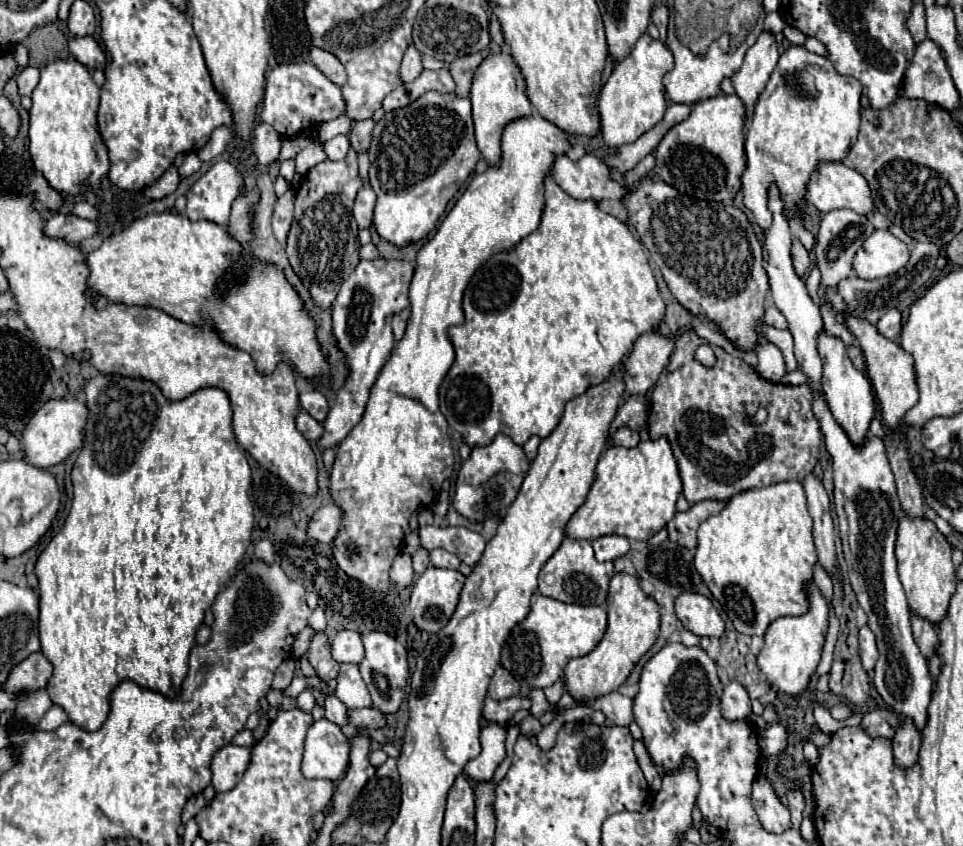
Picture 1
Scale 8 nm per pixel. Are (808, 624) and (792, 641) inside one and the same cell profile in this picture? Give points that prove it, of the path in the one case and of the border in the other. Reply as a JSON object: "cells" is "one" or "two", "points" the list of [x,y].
{"cells":"one","points":[[798,634]]}

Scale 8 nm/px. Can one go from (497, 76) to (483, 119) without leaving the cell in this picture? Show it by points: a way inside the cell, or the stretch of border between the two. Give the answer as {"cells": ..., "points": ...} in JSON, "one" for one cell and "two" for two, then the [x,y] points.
{"cells":"one","points":[[487,96]]}

